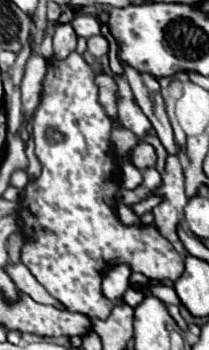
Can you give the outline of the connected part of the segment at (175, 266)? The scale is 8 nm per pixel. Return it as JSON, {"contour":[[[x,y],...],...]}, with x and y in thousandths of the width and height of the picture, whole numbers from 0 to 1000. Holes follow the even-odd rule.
{"contour":[[[368,146],[330,151],[301,174],[234,169],[196,294],[158,334],[167,443],[206,489],[187,511],[139,517],[110,540],[81,591],[129,677],[100,746],[234,843],[330,889],[464,911],[512,911],[541,889],[541,860],[493,843],[483,803],[493,780],[550,751],[617,751],[636,774],[751,803],[837,803],[885,769],[876,734],[789,677],[569,631],[569,483],[522,386],[531,346],[502,306],[474,294],[474,249],[435,186]],[[234,369],[292,380],[301,403],[254,409],[225,386]]]}

